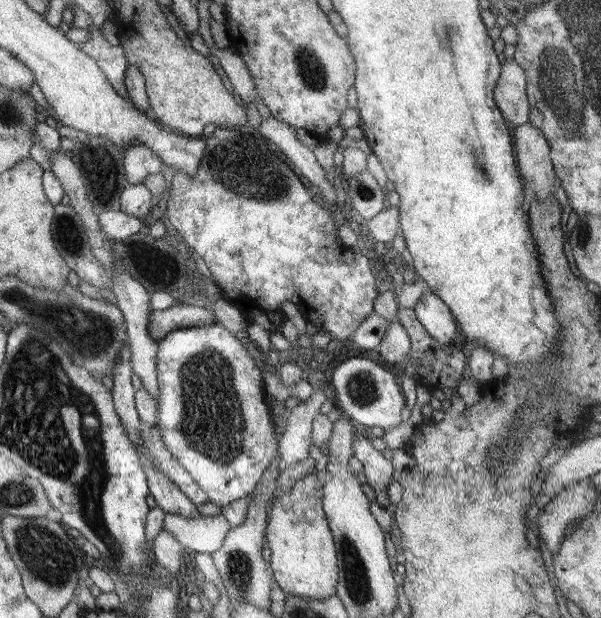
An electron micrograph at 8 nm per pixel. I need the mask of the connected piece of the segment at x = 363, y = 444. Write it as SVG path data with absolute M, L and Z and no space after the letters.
M356 426L352 432L352 451L357 462L363 467L364 481L375 493L375 501L379 507L386 507L390 504L387 500L386 486L389 481L396 477L391 468L389 459L381 455L381 451L375 450L370 443L370 438L365 435L362 427Z

